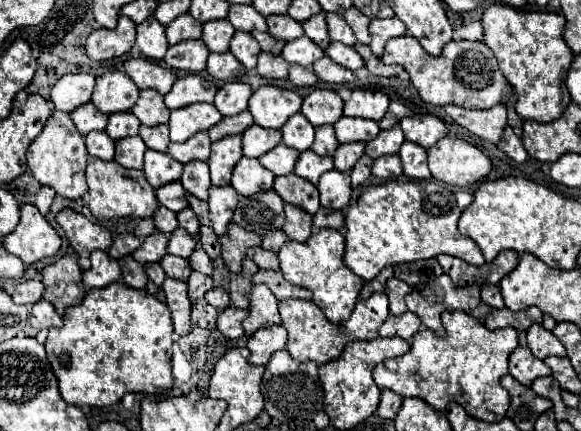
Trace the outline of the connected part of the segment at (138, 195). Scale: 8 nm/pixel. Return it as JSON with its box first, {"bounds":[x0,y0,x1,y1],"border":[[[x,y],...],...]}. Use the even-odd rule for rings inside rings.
{"bounds":[86,156,158,222],"border":[[[90,156],[86,166],[86,180],[90,194],[88,208],[98,222],[128,222],[134,218],[150,218],[152,212],[158,208],[154,188],[148,184],[142,170],[128,170],[114,160],[102,162]]]}

